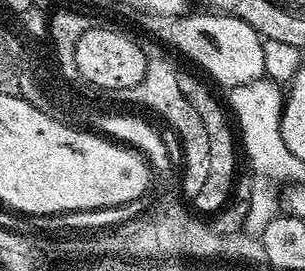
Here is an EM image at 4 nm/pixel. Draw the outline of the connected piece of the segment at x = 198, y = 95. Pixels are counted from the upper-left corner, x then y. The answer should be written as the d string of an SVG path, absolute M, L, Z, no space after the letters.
M186 69L178 70L178 86L181 87L186 101L190 101L190 105L194 105L194 110L198 112L198 117L202 117L202 126L206 128L206 138L210 141L210 170L206 176L206 185L202 185L202 193L194 196L194 203L196 203L197 207L195 207L195 210L200 213L205 213L204 211L219 213L228 204L228 200L232 198L234 188L238 182L238 176L236 176L238 139L234 134L234 127L230 122L230 115L226 110L225 104L221 100L220 104L216 100L215 93L207 87L209 84L199 74L196 75L191 75Z

